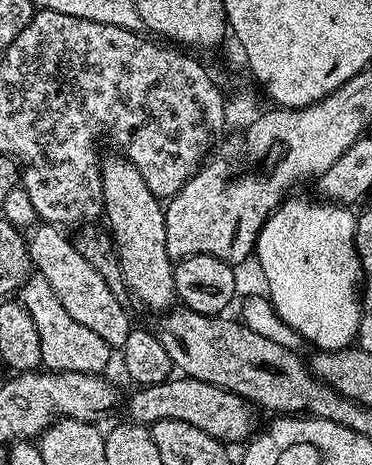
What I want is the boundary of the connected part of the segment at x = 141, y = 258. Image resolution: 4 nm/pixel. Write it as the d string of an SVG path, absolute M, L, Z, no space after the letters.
M115 153L103 160L100 165L102 177L102 193L104 194L103 218L108 219L106 230L112 237L112 245L116 249L116 259L120 262L122 277L127 294L133 295L148 311L164 313L177 302L174 289L174 260L168 255L168 238L166 237L166 221L161 200L150 193L142 173L123 154Z

